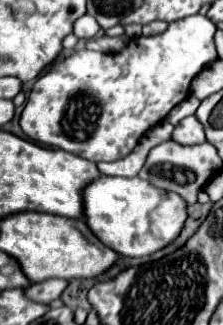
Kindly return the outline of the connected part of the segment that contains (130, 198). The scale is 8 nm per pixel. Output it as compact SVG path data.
M101 176L97 182L91 182L85 192L85 222L91 228L91 232L107 246L111 246L121 256L129 258L141 258L155 254L157 250L163 250L167 244L171 244L183 230L187 220L187 202L179 198L179 194L169 190L159 190L157 186L151 186L145 180L139 178L117 178L117 176Z

